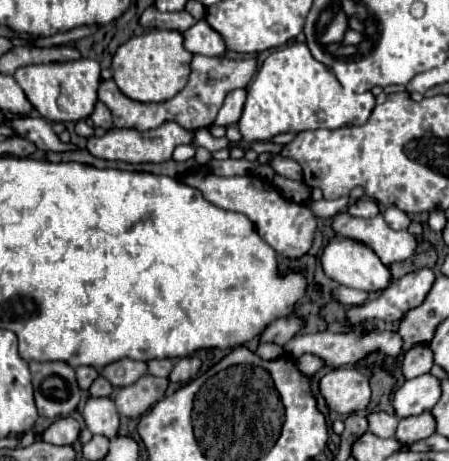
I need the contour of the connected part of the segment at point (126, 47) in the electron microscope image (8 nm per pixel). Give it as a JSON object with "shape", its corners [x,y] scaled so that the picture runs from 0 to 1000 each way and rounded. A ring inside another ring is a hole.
{"shape":[[[332,67],[292,80],[252,119],[252,176],[265,184],[269,202],[296,219],[314,223],[359,223],[390,210],[416,180],[421,137],[430,119],[408,102],[408,80],[399,67]]]}

